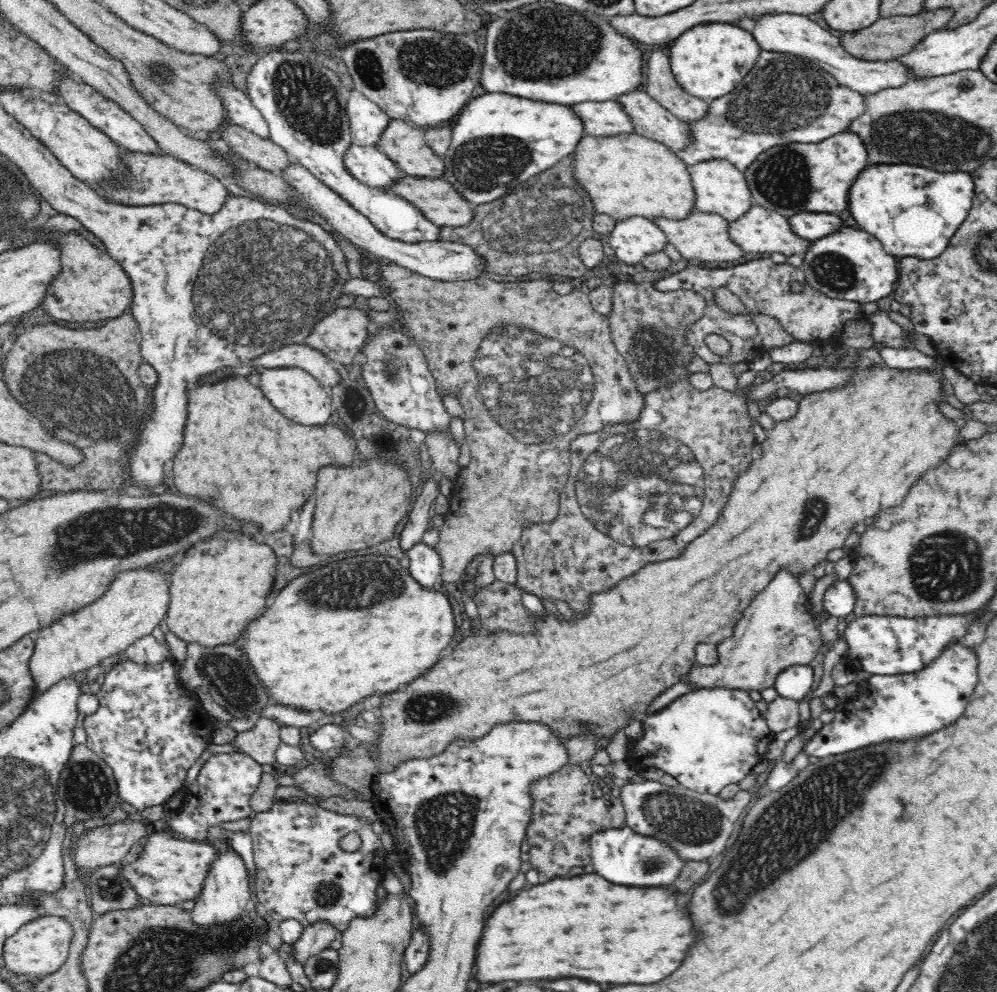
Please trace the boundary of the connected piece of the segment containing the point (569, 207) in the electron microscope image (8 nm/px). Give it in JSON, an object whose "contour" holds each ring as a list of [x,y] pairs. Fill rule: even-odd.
{"contour":[[[575,154],[565,156],[542,173],[530,176],[522,185],[510,190],[508,194],[496,201],[475,205],[474,220],[463,227],[442,227],[440,241],[460,242],[471,246],[478,254],[487,260],[487,272],[500,276],[526,276],[526,274],[541,274],[552,278],[572,278],[583,282],[588,268],[581,261],[579,246],[583,240],[596,235],[593,220],[596,210],[592,199],[583,186],[575,179]]]}

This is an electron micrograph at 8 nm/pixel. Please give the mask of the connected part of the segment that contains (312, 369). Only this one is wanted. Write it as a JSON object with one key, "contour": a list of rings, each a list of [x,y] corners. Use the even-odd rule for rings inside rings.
{"contour":[[[288,345],[271,350],[251,362],[251,366],[265,368],[301,368],[311,374],[326,389],[340,383],[340,373],[332,366],[330,360],[320,350],[308,345]]]}

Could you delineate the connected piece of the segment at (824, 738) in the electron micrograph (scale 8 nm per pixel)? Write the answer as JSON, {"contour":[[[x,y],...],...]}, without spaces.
{"contour":[[[954,643],[930,665],[910,674],[872,675],[866,683],[866,690],[872,698],[872,706],[864,706],[862,712],[835,712],[834,719],[822,728],[802,748],[802,753],[816,758],[842,754],[880,744],[884,740],[910,740],[936,732],[966,710],[968,698],[978,682],[976,676],[976,652],[961,643]]]}

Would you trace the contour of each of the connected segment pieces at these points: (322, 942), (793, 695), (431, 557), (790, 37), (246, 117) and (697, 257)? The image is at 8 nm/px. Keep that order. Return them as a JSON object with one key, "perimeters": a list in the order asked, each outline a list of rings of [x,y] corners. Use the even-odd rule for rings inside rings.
{"perimeters":[[[[318,921],[304,927],[302,936],[290,944],[290,959],[298,961],[302,968],[306,961],[319,952],[331,948],[330,944],[336,938],[337,930],[327,922]]],[[[810,665],[786,667],[777,674],[775,688],[779,696],[800,701],[811,692],[814,669]]],[[[422,541],[414,544],[406,553],[409,557],[410,575],[424,588],[432,589],[441,579],[442,562],[438,552]]],[[[766,13],[753,30],[753,36],[758,40],[761,50],[768,52],[788,52],[790,54],[810,59],[820,70],[827,71],[844,87],[865,96],[872,96],[888,88],[902,88],[908,82],[924,82],[930,76],[916,76],[914,71],[900,60],[868,61],[852,56],[828,30],[821,28],[806,15],[792,13]]],[[[224,86],[220,88],[220,94],[224,99],[227,117],[233,120],[234,125],[242,126],[264,140],[270,140],[268,123],[244,91],[234,86]]],[[[696,211],[696,214],[688,216],[686,220],[669,220],[668,218],[656,218],[653,221],[668,237],[668,240],[682,254],[686,261],[702,262],[738,262],[744,258],[746,252],[740,248],[731,238],[728,232],[729,222],[718,214],[706,214]]]]}

